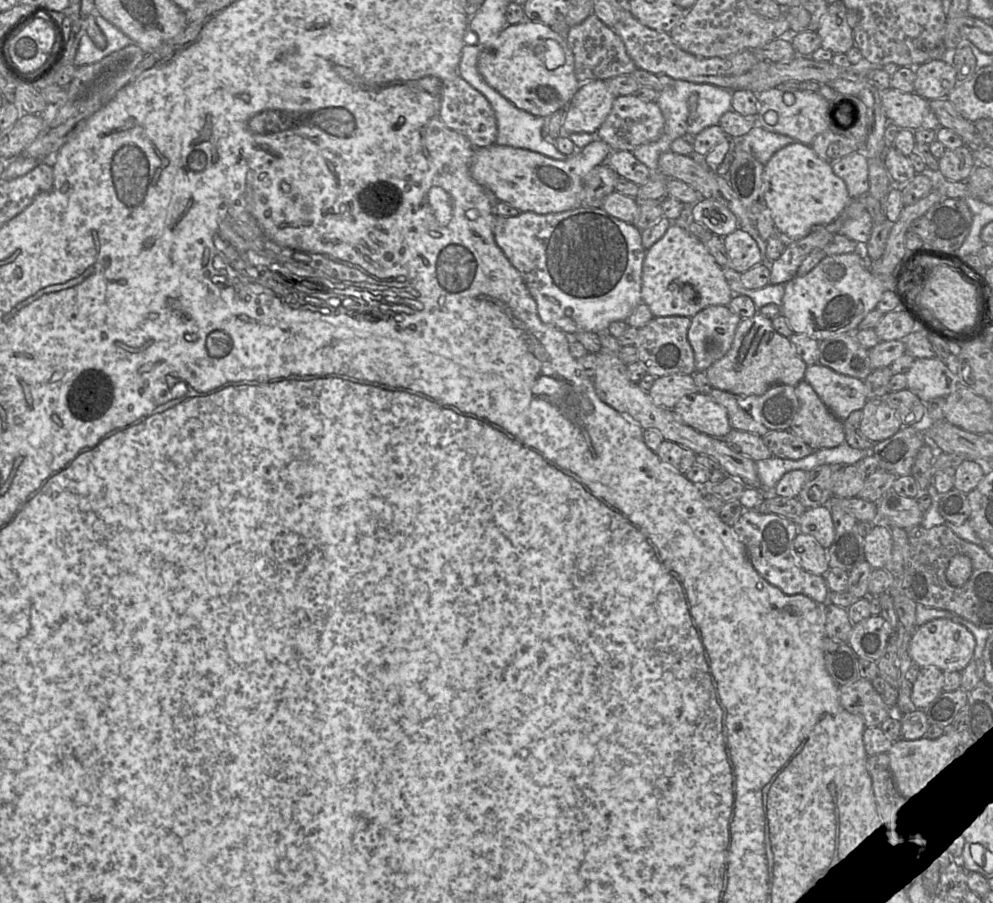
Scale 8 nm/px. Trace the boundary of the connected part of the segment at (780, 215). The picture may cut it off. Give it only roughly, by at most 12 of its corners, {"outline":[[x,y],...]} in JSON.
{"outline":[[794,141],[764,165],[764,201],[786,240],[833,222],[845,182]]}

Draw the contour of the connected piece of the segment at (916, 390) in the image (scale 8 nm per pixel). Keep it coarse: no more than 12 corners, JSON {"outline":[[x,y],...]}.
{"outline":[[936,357],[915,359],[907,389],[923,402],[946,397],[957,377]]}

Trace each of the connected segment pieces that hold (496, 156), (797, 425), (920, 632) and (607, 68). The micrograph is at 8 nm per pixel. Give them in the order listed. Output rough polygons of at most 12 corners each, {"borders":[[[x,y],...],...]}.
{"borders":[[[597,139],[561,161],[495,143],[472,178],[520,212],[582,206],[584,177],[611,151]],[[806,381],[789,431],[814,451],[845,442],[843,421]],[[937,618],[916,628],[913,664],[961,672],[975,639],[963,625]],[[594,13],[568,29],[580,83],[637,69]]]}

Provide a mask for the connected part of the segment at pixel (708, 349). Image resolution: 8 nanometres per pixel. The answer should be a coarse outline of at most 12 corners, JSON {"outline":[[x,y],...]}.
{"outline":[[729,306],[691,318],[696,371],[730,350],[742,319]]}

